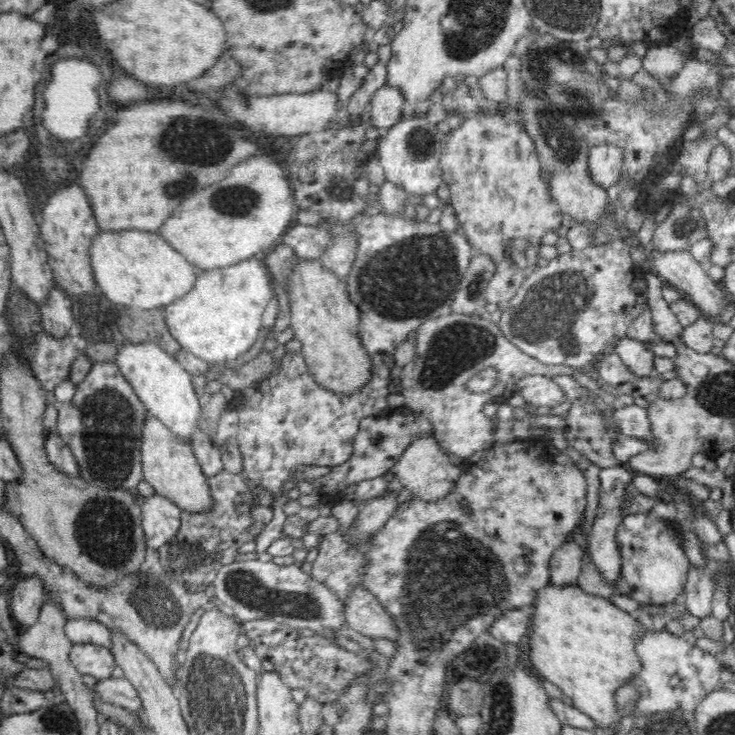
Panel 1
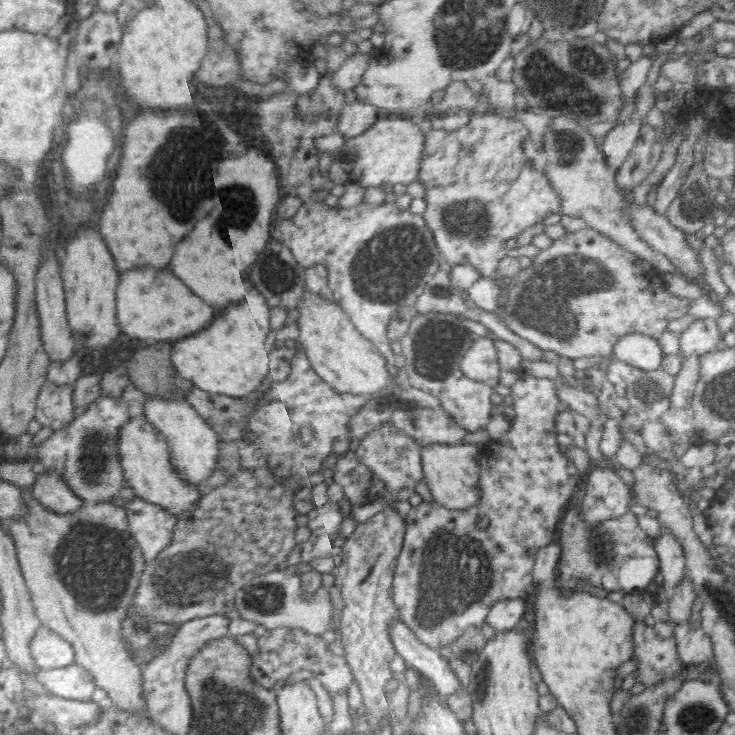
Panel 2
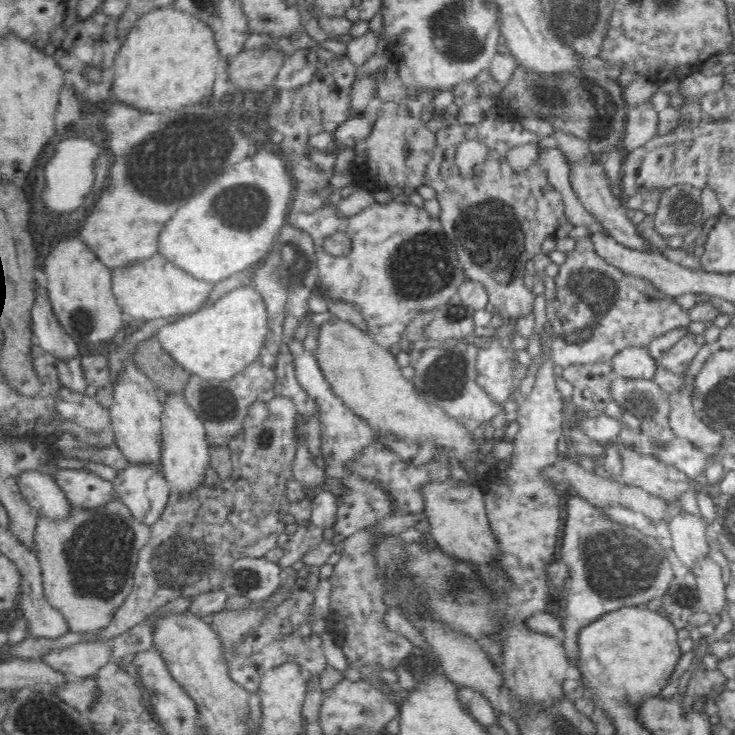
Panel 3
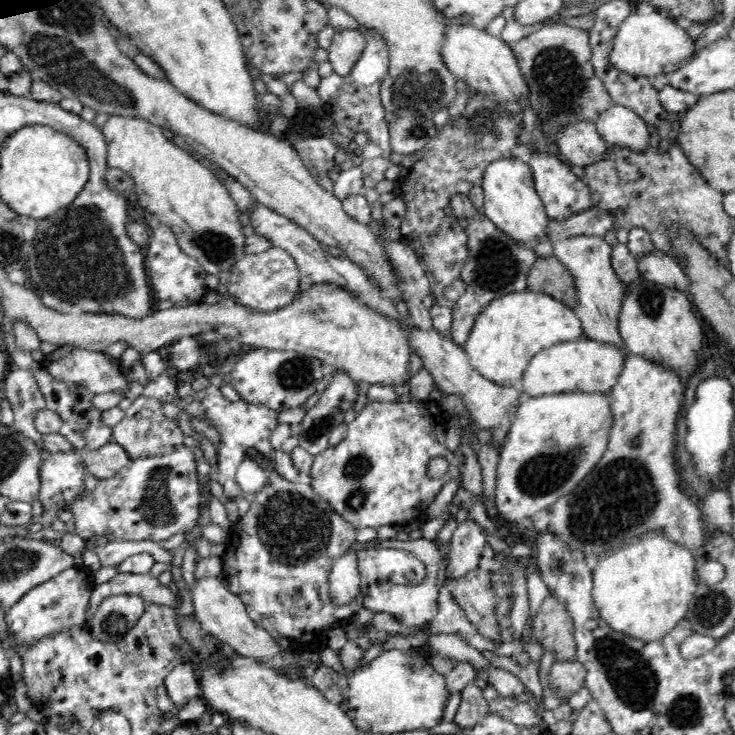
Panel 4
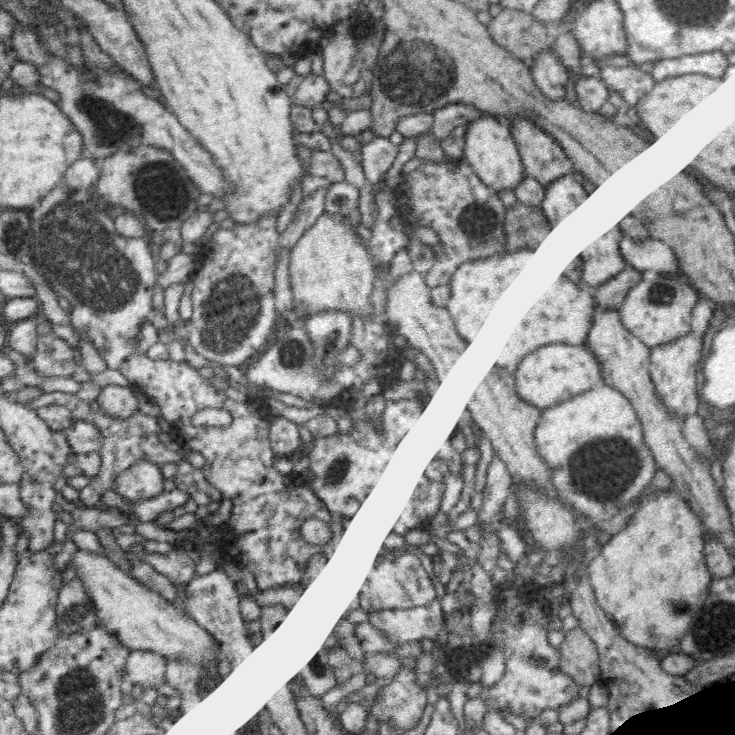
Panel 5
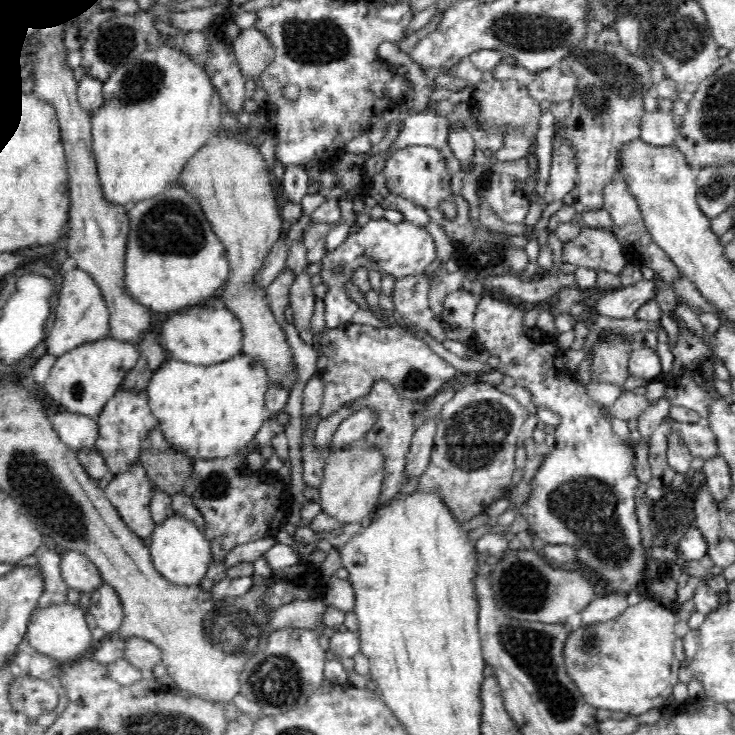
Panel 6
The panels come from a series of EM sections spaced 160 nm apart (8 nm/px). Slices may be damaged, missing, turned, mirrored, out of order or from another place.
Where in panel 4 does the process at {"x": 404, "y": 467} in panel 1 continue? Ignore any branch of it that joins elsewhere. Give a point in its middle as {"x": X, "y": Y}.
{"x": 205, "y": 220}

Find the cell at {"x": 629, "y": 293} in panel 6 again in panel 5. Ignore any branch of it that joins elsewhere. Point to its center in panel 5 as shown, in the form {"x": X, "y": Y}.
{"x": 143, "y": 480}

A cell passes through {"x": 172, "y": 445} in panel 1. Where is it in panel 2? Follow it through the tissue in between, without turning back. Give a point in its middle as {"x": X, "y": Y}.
{"x": 145, "y": 450}

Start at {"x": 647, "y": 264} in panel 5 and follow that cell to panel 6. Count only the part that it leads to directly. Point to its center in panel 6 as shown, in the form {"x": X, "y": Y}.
{"x": 79, "y": 430}

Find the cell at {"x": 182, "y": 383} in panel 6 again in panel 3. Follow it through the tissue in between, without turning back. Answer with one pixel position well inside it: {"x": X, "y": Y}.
{"x": 215, "y": 342}

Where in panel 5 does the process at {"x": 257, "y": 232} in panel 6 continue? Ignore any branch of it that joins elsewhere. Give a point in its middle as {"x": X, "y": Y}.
{"x": 488, "y": 393}

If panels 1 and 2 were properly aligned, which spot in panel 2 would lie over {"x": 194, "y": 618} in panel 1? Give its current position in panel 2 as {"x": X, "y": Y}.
{"x": 204, "y": 637}

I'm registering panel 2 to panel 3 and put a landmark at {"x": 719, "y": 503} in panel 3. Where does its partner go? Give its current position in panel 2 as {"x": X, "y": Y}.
{"x": 708, "y": 494}

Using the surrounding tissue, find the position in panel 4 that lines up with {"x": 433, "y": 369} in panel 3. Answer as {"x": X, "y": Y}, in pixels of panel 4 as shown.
{"x": 310, "y": 387}

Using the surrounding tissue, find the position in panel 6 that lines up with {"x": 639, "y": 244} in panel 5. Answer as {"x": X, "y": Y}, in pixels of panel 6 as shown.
{"x": 84, "y": 430}

